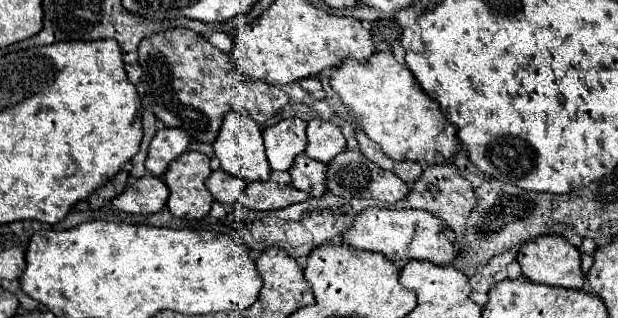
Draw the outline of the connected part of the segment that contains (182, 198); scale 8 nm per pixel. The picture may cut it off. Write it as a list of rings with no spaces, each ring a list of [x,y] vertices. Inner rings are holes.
[[[185,151],[169,165],[163,181],[171,193],[167,207],[175,217],[203,219],[209,215],[213,201],[205,187],[209,173],[209,157],[199,151]]]

